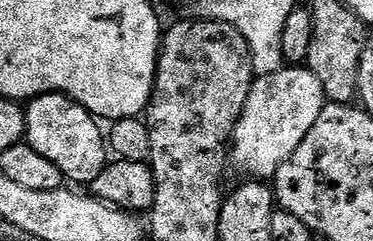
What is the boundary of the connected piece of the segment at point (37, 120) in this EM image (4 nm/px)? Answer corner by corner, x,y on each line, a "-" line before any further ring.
49,92
28,101
25,108
25,140
47,162
55,162
66,181
92,186
107,163
107,136
102,125
70,96

